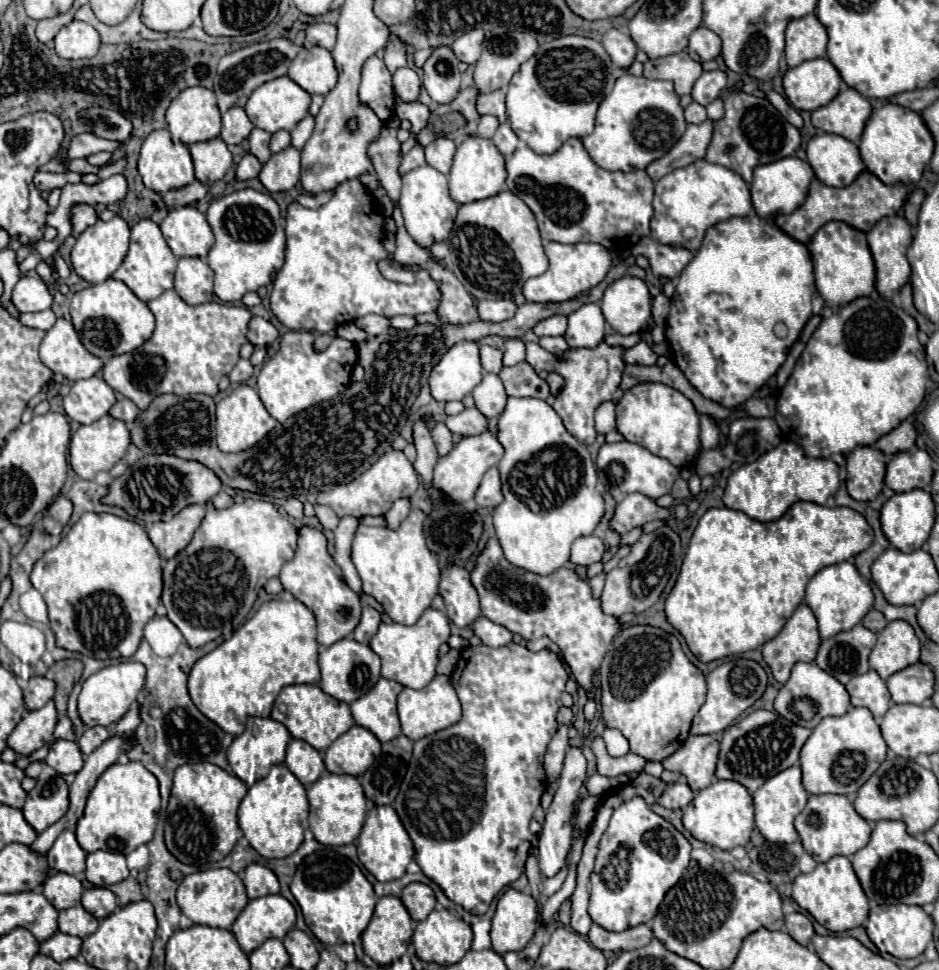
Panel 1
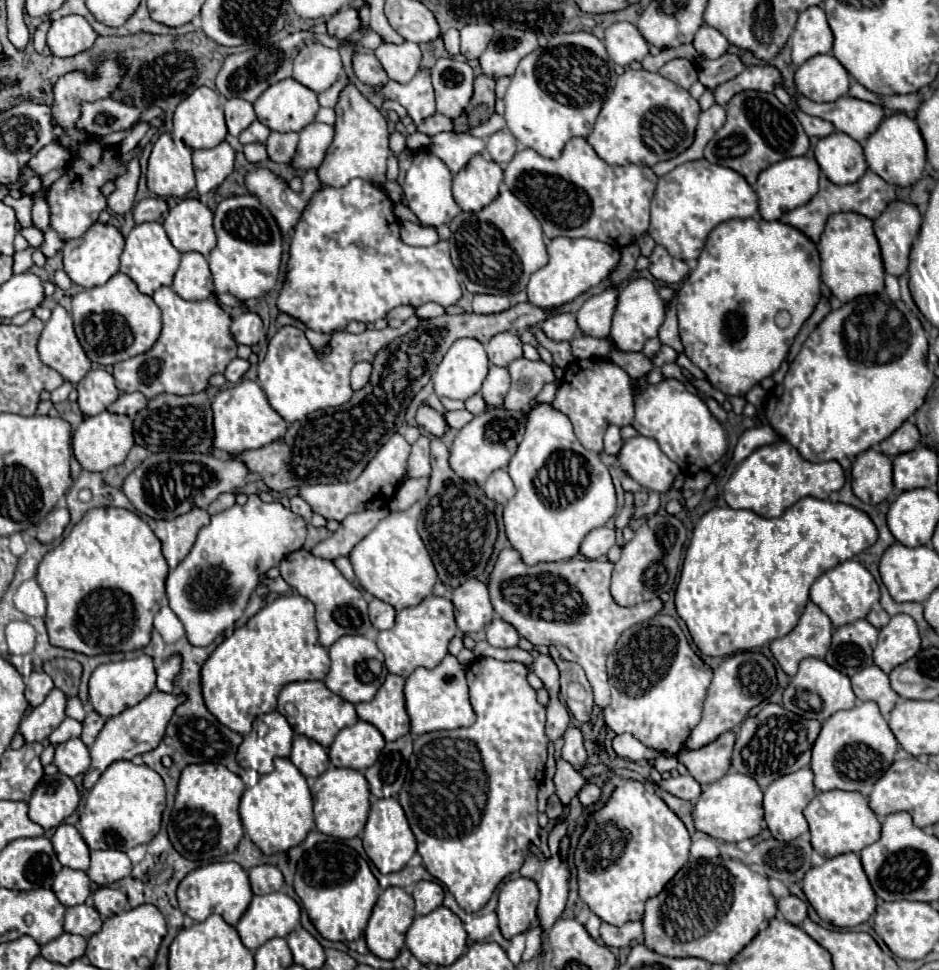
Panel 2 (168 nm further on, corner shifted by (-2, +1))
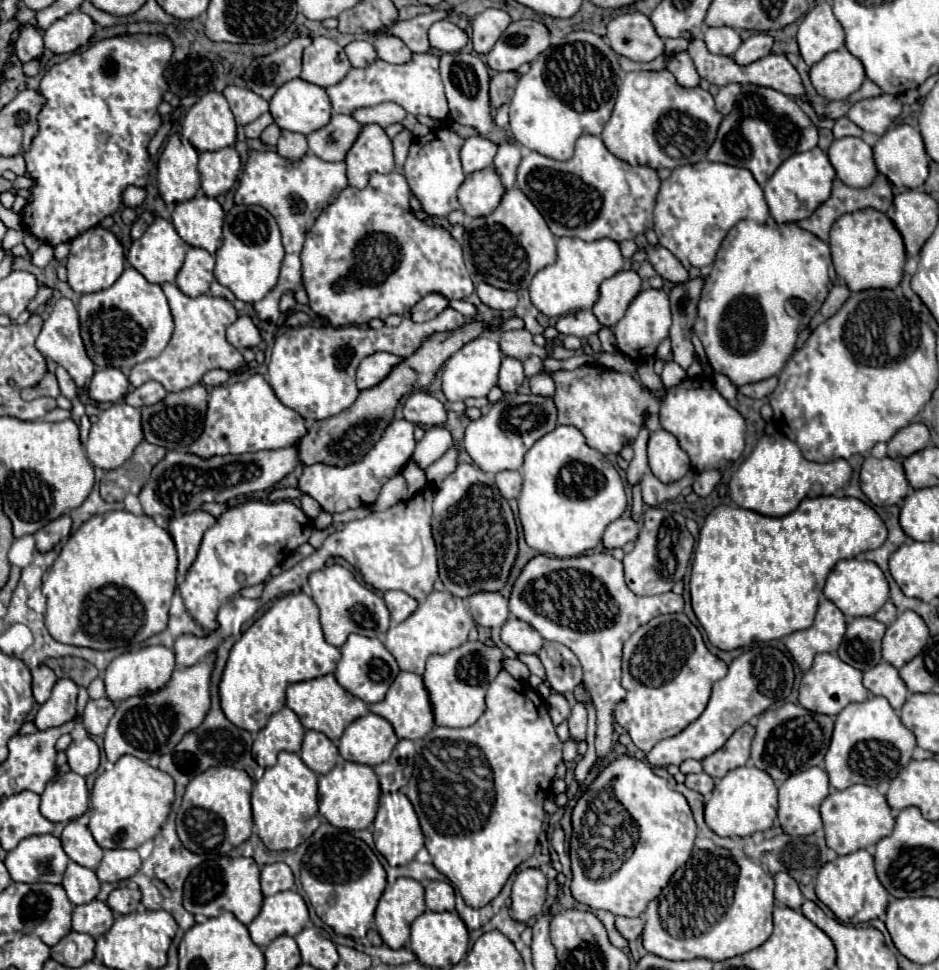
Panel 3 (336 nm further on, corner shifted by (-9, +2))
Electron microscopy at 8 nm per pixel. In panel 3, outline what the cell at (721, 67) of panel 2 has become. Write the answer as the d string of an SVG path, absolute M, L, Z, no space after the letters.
M753 34L749 40L745 40L739 46L739 50L733 54L733 60L739 66L749 66L755 60L767 56L771 52L771 44L773 44L771 36L767 36L767 34Z

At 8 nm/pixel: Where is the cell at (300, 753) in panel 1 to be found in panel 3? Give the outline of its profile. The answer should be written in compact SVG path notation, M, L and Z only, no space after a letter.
M307 730L301 748L301 760L317 774L327 774L339 760L337 746L321 732Z

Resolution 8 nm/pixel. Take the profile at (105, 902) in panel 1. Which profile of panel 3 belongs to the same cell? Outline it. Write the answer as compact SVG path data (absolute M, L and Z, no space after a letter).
M117 888L107 898L107 906L115 914L135 912L137 906L139 906L139 902L141 902L141 892L139 890L131 890L131 888Z

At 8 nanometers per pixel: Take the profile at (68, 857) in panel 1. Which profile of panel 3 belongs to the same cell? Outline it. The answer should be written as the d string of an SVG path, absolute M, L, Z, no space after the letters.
M71 820L65 826L61 834L61 844L65 854L85 868L95 868L101 862L103 850L97 846L89 828L81 820Z

